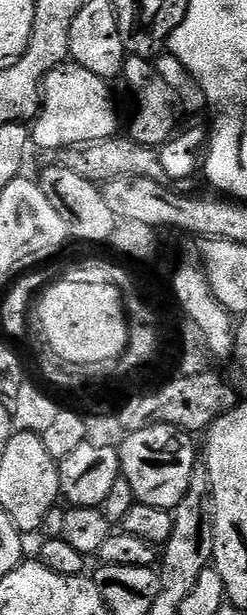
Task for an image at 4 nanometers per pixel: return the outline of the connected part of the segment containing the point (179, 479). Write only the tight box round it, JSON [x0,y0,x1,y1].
[120,423,196,511]

